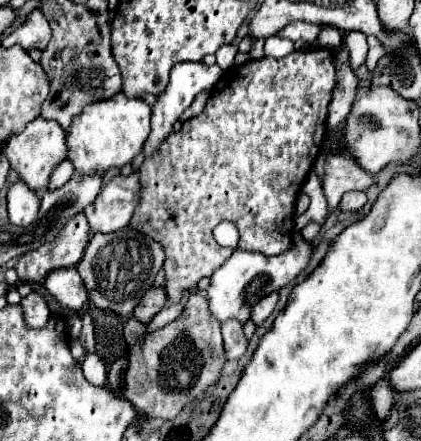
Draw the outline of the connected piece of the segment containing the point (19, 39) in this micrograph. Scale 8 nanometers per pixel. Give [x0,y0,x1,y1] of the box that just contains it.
[3,10,51,52]

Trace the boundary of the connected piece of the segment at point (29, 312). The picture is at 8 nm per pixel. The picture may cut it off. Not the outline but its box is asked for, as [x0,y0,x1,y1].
[21,292,49,328]

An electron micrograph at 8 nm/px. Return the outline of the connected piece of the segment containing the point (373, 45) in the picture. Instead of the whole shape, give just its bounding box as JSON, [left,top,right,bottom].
[365,35,386,73]

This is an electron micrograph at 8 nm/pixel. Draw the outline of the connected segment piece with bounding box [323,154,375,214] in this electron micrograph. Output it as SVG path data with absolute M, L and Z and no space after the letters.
M347 154L329 156L325 164L325 182L323 182L323 192L329 202L329 214L339 204L343 192L349 192L349 190L365 192L369 190L369 186L373 186L373 182L375 182L375 176L363 170L353 156L347 156Z

